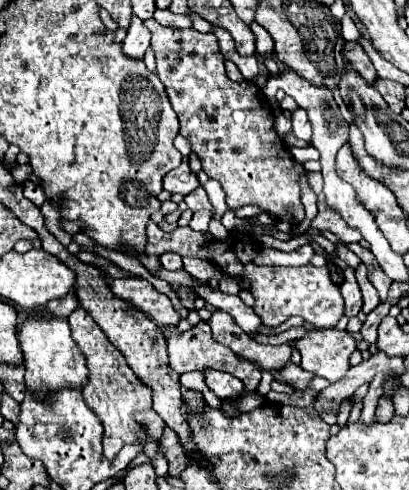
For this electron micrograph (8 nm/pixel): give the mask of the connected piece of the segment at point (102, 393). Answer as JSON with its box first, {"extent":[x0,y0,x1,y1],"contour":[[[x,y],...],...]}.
{"extent":[69,307,157,459],"contour":[[[77,307],[69,315],[69,325],[71,325],[71,335],[73,335],[75,343],[87,357],[89,375],[87,375],[87,383],[83,385],[83,399],[89,405],[89,409],[93,409],[97,413],[97,417],[103,421],[103,427],[105,427],[103,451],[107,453],[107,457],[113,457],[119,453],[119,449],[123,445],[141,441],[143,453],[153,459],[155,451],[157,451],[157,443],[149,441],[143,435],[141,427],[137,427],[137,423],[133,419],[133,415],[137,411],[151,407],[151,389],[141,379],[137,379],[133,369],[127,365],[125,357],[121,355],[121,351],[111,345],[111,341],[103,335],[103,331],[91,319],[91,315],[87,311],[83,311],[83,307]]]}

